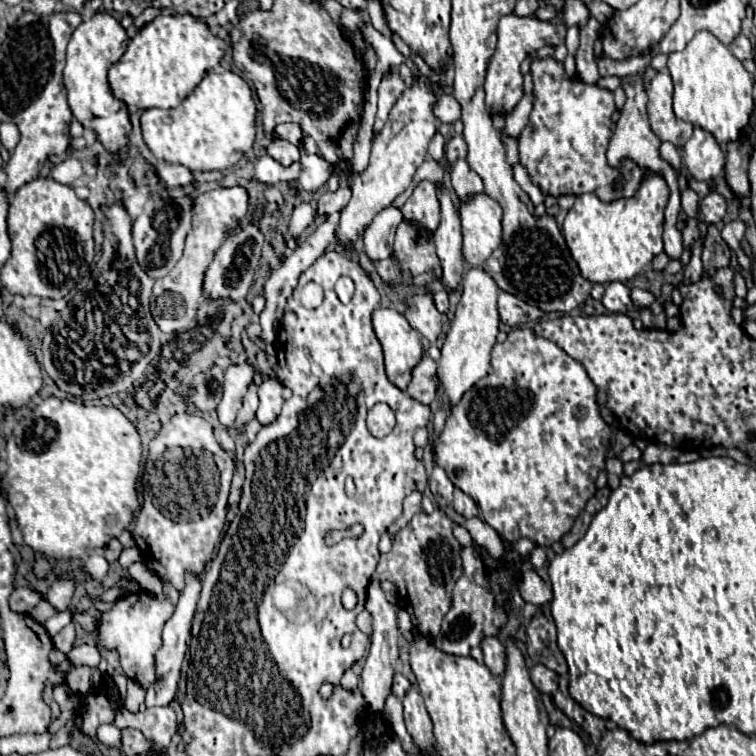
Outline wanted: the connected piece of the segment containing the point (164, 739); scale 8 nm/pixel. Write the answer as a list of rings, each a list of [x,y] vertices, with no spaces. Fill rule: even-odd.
[[[124,707],[116,711],[114,725],[118,729],[140,729],[158,751],[166,749],[170,745],[172,735],[176,733],[176,713],[172,707],[156,707],[146,709],[146,713],[128,713]]]

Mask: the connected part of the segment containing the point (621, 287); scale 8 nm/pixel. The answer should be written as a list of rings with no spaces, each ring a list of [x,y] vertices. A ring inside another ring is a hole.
[[[610,283],[606,287],[606,293],[602,297],[602,305],[612,311],[612,313],[626,313],[632,311],[632,299],[630,299],[630,289],[624,283]]]

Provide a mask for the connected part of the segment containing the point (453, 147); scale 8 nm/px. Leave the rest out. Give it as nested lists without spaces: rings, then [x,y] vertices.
[[[454,137],[446,143],[446,159],[448,159],[448,165],[452,165],[458,157],[466,157],[468,149],[466,149],[466,141],[462,137]]]

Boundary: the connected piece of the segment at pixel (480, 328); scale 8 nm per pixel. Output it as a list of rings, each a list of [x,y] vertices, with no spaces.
[[[472,267],[462,283],[462,299],[458,303],[454,321],[450,325],[450,331],[446,333],[444,345],[442,345],[442,357],[438,361],[438,379],[444,385],[446,399],[454,405],[478,379],[486,377],[490,373],[490,351],[496,343],[498,335],[498,285],[492,279],[492,275],[486,269]]]

